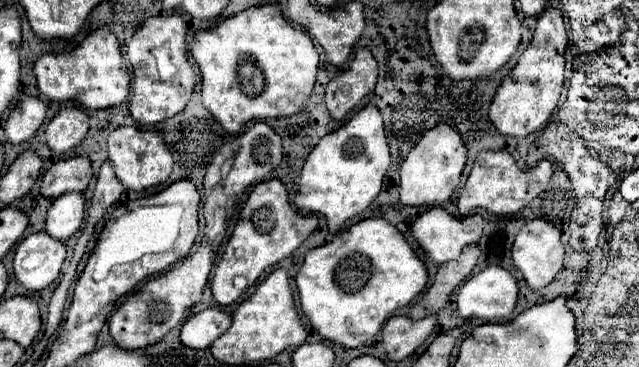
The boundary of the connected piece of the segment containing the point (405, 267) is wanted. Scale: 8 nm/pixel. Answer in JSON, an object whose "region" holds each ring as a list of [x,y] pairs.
{"region":[[[367,218],[337,232],[331,242],[309,250],[299,274],[295,276],[295,284],[301,310],[311,322],[313,330],[323,340],[329,340],[341,348],[359,348],[363,344],[371,344],[381,326],[399,308],[411,304],[411,300],[425,288],[427,268],[395,226],[383,218]]]}

